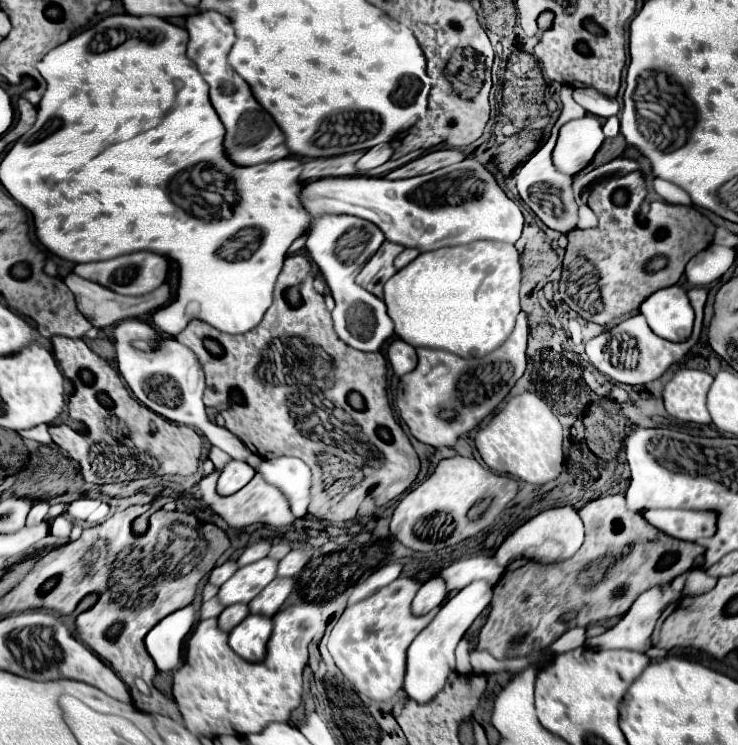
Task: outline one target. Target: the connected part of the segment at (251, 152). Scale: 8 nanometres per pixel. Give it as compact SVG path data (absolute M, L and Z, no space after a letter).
M203 12L197 16L189 16L185 28L189 30L189 44L187 44L187 56L193 60L193 64L203 74L205 82L209 84L209 96L215 112L219 114L223 126L225 126L225 156L239 166L255 166L265 162L283 160L289 156L289 148L285 146L285 136L267 114L259 102L253 98L249 84L227 64L227 54L235 42L235 32L229 22L219 12Z

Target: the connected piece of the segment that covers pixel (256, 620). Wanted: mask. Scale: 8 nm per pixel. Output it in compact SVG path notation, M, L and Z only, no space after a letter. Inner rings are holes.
M249 614L239 626L233 628L231 648L249 662L261 662L265 658L265 644L271 636L273 620L269 616Z

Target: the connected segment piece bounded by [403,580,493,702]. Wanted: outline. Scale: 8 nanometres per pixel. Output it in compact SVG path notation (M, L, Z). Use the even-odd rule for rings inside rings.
M477 580L465 586L459 594L455 594L441 606L433 622L413 640L407 650L407 674L403 686L413 700L429 702L443 688L443 676L449 676L449 672L455 670L455 648L461 640L459 630L463 630L463 626L471 626L473 620L491 604L491 598L493 586L485 580Z

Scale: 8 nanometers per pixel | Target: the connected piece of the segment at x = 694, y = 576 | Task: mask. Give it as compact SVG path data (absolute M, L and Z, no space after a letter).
M693 570L685 582L685 588L687 588L687 594L689 596L697 596L697 594L705 594L709 592L713 586L717 584L715 578L707 576L703 570Z

